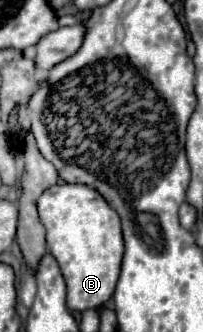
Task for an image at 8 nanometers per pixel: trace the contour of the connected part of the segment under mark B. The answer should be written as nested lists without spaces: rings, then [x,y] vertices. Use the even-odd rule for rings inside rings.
[[[57,183],[45,189],[37,207],[47,229],[49,251],[59,261],[67,283],[67,307],[71,311],[99,309],[113,295],[121,271],[123,235],[119,215],[95,189],[79,183]]]

